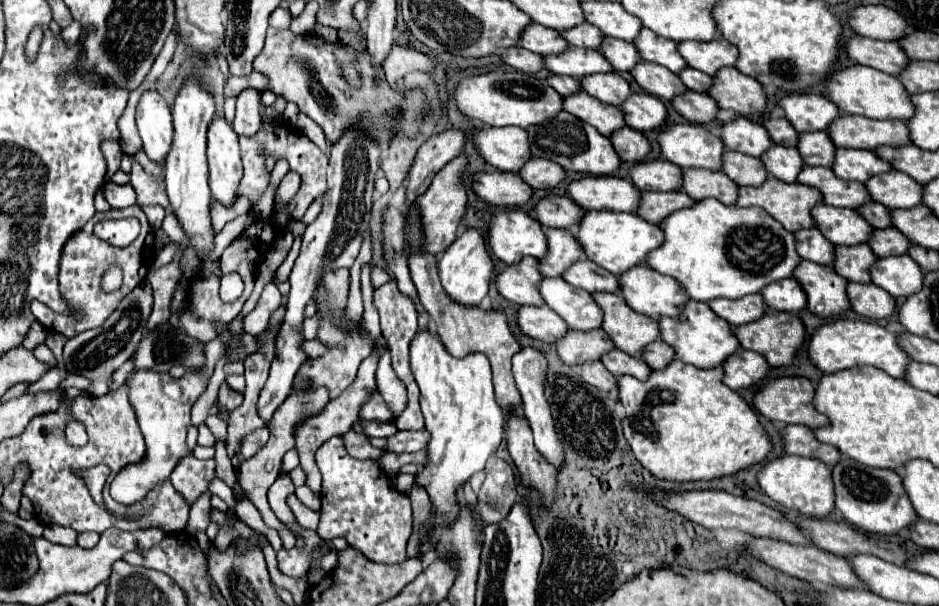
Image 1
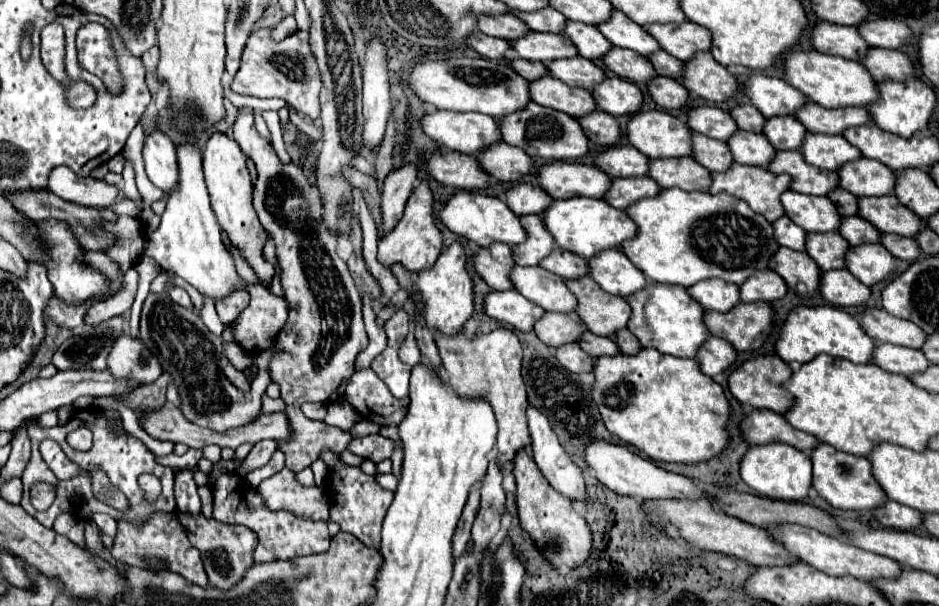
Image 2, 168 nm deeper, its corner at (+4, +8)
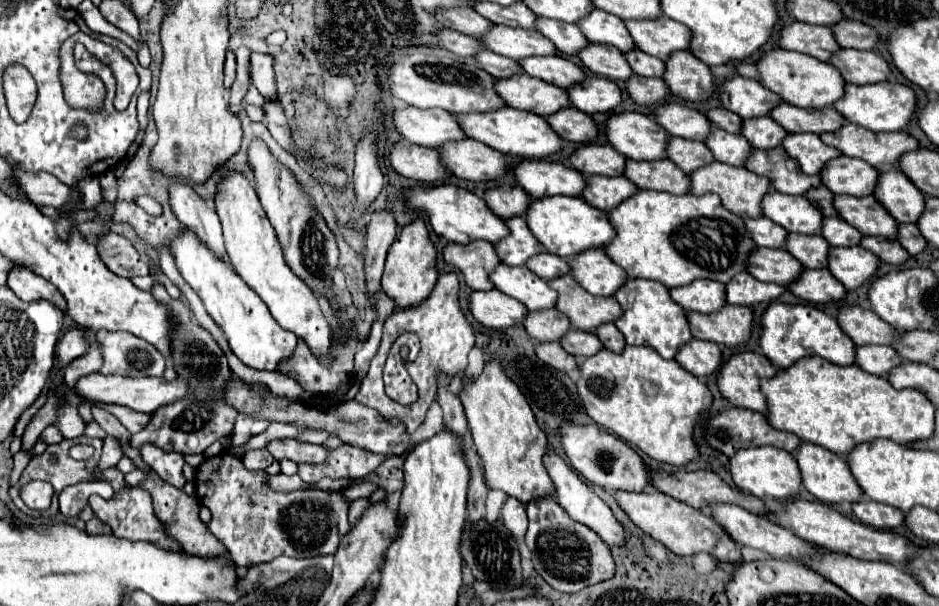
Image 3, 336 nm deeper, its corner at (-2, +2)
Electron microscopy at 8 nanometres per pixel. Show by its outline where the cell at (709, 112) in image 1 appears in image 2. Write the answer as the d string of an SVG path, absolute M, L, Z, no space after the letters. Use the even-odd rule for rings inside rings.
M655 76L647 82L647 92L653 102L663 110L683 108L689 100L689 92L681 86L679 80L667 76Z

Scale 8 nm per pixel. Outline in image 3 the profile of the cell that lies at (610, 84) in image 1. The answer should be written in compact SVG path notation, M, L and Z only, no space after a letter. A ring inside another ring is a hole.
M535 56L535 58L525 58L519 64L529 76L541 78L549 84L557 84L559 88L565 90L571 88L571 84L579 84L579 80L585 78L581 66L561 56L541 56L541 58Z

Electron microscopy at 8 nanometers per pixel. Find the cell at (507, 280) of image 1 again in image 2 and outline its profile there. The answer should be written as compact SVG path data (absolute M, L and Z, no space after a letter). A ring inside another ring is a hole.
M493 242L487 248L479 248L473 258L475 272L487 282L491 290L511 290L509 270L513 268L511 248L503 242Z

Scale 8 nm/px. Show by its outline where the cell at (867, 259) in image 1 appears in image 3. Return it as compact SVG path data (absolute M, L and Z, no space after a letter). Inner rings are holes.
M791 234L787 238L787 252L791 252L805 268L827 268L827 252L831 244L821 238L821 234L799 236Z

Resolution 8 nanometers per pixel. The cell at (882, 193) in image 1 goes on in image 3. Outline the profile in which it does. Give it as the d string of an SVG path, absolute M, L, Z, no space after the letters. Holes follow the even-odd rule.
M839 156L823 166L821 180L833 194L847 196L871 196L875 192L875 180L879 180L879 170L859 158Z

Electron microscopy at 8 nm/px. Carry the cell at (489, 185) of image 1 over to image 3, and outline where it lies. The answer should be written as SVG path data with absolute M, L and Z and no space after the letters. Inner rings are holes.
M401 140L399 144L393 146L389 160L391 160L391 166L399 174L419 180L419 182L435 184L435 182L451 180L451 172L443 168L441 156L433 148L415 146L415 144L407 144Z

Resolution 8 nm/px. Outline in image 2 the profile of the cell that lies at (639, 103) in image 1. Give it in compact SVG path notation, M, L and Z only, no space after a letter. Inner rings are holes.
M607 76L601 84L597 84L593 90L593 100L599 110L613 114L613 116L623 116L623 114L635 114L641 106L641 92L633 82L627 82L617 76Z

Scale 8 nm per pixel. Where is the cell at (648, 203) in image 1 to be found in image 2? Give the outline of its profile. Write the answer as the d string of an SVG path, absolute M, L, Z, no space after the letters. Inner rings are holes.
M635 176L635 178L613 178L607 194L603 196L609 206L625 210L629 204L655 196L659 192L659 186L649 176Z

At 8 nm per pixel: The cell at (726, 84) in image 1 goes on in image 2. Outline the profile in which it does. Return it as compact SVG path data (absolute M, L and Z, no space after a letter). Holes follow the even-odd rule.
M697 52L683 64L683 86L689 92L713 102L723 102L737 90L737 82L729 70L713 62L713 56L707 52Z

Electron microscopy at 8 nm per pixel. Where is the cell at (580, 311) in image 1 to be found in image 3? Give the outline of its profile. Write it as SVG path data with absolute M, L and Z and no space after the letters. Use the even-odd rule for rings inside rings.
M499 264L491 276L497 290L505 292L507 296L523 302L531 312L539 308L555 308L557 292L535 272L527 266L507 266Z

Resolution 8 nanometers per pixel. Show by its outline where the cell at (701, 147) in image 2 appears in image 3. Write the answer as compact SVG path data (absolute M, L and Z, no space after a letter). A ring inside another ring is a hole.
M679 138L669 140L667 156L687 174L715 162L715 156L711 156L711 150L705 144L699 144L695 140L679 140Z

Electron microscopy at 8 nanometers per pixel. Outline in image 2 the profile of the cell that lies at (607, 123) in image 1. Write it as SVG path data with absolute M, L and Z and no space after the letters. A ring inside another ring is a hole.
M541 76L537 80L531 80L529 96L531 102L539 106L561 110L575 118L585 116L597 108L589 90L567 86L563 82L557 82L557 78L553 76Z

